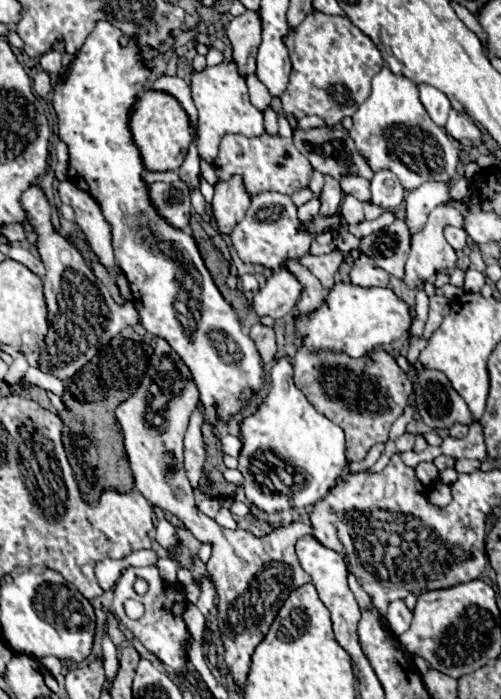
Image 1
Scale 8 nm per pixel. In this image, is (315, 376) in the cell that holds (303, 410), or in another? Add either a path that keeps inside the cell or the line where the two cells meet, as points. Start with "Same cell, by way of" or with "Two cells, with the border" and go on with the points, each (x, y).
Two cells, with the border (291, 360), (294, 367), (293, 379), (296, 386), (302, 390), (304, 396), (307, 396), (308, 402), (320, 414), (323, 414), (328, 420), (340, 426)

